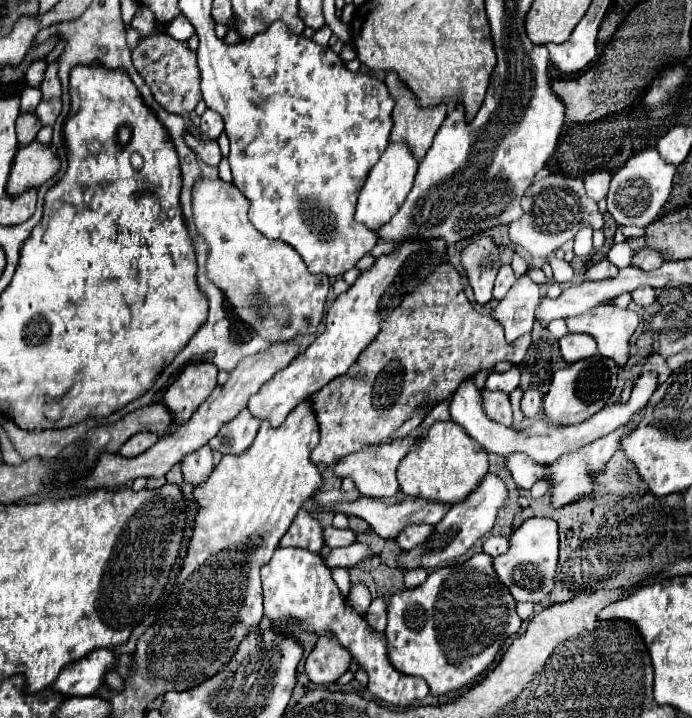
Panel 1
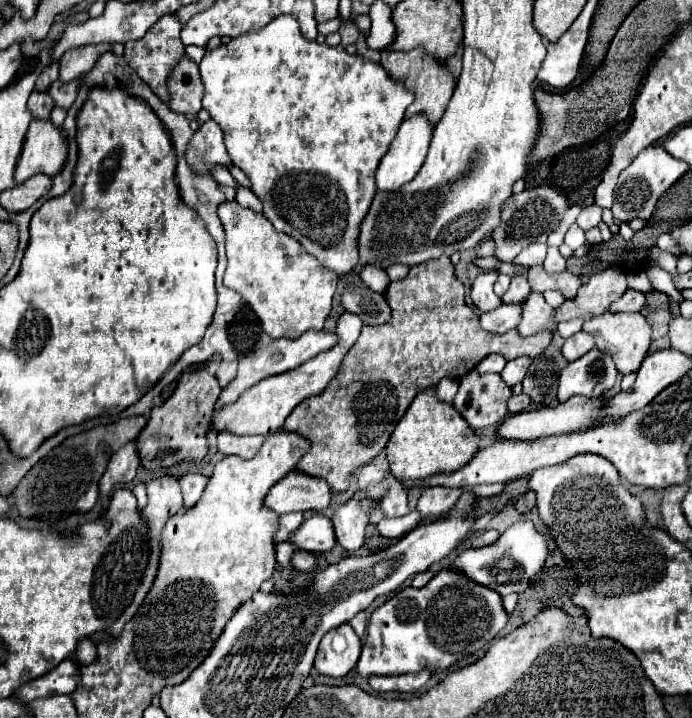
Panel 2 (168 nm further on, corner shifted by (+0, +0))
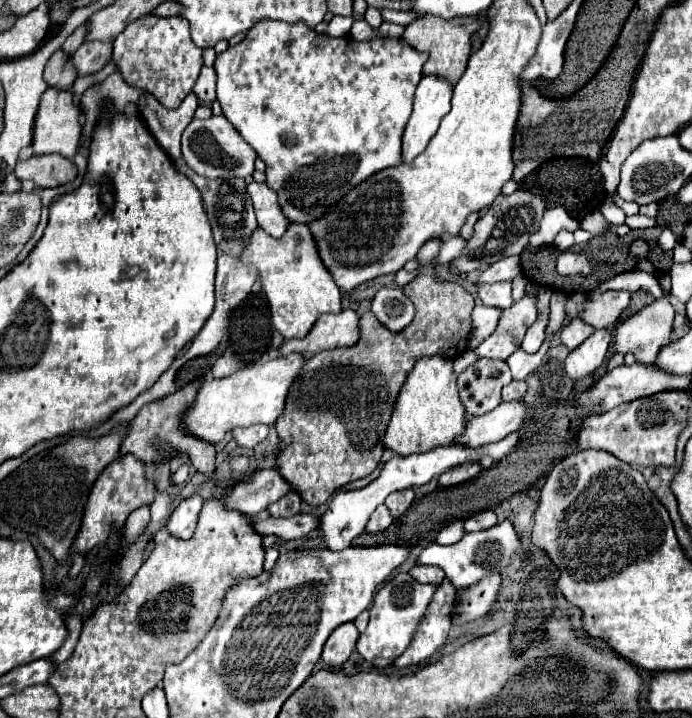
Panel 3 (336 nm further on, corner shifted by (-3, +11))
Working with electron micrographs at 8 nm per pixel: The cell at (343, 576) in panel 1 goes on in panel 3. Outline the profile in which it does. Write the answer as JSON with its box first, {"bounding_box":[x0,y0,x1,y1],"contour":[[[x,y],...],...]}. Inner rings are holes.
{"bounding_box":[321,622,359,666],"contour":[[[345,622],[337,626],[323,646],[323,654],[321,654],[323,662],[327,666],[345,664],[357,646],[357,640],[359,640],[359,630],[353,622]]]}

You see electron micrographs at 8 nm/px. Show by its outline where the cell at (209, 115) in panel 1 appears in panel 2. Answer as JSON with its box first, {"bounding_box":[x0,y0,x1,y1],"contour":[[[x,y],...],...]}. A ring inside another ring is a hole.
{"bounding_box":[186,121,232,175],"contour":[[[206,121],[200,125],[200,129],[192,135],[188,147],[186,147],[186,161],[190,163],[190,169],[198,175],[210,175],[210,171],[216,165],[230,167],[232,159],[224,147],[222,129],[216,121]]]}

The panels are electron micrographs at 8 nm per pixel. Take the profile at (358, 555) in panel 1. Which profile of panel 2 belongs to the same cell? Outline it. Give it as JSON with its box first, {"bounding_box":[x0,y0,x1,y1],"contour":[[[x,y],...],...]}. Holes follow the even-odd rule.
{"bounding_box":[292,551,316,573],"contour":[[[294,551],[292,553],[292,565],[304,573],[310,573],[316,565],[316,557],[312,553],[306,553],[306,551]]]}

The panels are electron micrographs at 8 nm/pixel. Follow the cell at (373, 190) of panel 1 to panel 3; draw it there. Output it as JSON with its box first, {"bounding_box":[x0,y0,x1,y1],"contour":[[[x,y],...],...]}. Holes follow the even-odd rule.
{"bounding_box":[401,76,453,164],"contour":[[[433,76],[421,78],[421,82],[417,86],[417,92],[415,92],[413,114],[411,114],[411,118],[409,118],[407,126],[405,126],[405,132],[403,132],[403,146],[401,146],[401,162],[403,164],[411,164],[427,148],[427,142],[437,132],[441,118],[451,110],[451,106],[449,106],[451,94],[453,94],[453,88],[445,80],[433,78]]]}

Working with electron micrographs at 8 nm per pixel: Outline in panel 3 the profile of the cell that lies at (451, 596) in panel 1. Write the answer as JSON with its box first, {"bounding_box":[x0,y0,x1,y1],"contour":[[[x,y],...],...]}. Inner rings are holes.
{"bounding_box":[357,574,439,670],"contour":[[[397,574],[389,584],[385,584],[371,606],[371,620],[367,630],[359,636],[357,652],[377,670],[387,668],[395,658],[399,658],[411,644],[415,632],[419,630],[427,608],[433,600],[433,594],[439,586],[435,584],[421,584],[409,574]]]}

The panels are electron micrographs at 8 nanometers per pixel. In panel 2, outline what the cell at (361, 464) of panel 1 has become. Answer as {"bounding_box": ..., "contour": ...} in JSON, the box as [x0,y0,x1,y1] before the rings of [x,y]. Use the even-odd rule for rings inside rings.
{"bounding_box":[382,477,408,517],"contour":[[[386,477],[390,483],[390,493],[382,499],[382,507],[384,507],[384,515],[386,517],[402,517],[408,515],[408,495],[406,489],[402,489],[402,485],[394,479],[394,477]]]}

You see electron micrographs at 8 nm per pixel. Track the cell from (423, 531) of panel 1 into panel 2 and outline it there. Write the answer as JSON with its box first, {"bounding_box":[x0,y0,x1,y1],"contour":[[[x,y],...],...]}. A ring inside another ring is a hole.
{"bounding_box":[376,511,420,539],"contour":[[[412,511],[404,517],[396,517],[396,519],[382,519],[376,523],[376,529],[382,537],[388,537],[388,539],[396,539],[396,537],[402,537],[406,531],[410,531],[416,521],[420,521],[420,513],[418,511]]]}

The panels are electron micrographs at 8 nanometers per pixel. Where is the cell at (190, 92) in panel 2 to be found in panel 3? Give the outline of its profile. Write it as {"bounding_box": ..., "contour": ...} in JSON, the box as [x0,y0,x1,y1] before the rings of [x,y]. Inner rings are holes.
{"bounding_box":[193,66,215,106],"contour":[[[207,66],[201,68],[199,78],[193,86],[193,92],[197,94],[201,104],[211,106],[211,102],[215,100],[215,70],[213,68],[207,68]]]}

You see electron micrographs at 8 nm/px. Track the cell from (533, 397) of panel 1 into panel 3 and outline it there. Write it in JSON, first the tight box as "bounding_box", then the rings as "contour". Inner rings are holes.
{"bounding_box":[503,380,527,402],"contour":[[[513,380],[511,384],[507,384],[507,386],[503,388],[503,400],[505,400],[505,402],[521,400],[521,398],[525,396],[525,392],[527,392],[527,384],[525,384],[523,380],[521,380],[521,382]]]}

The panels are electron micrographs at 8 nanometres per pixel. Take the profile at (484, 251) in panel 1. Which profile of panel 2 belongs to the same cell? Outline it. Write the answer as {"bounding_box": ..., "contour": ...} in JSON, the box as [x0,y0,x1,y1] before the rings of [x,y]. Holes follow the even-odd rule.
{"bounding_box":[470,270,502,311],"contour":[[[494,270],[484,271],[480,273],[474,283],[472,283],[472,291],[470,291],[470,297],[472,297],[472,303],[480,309],[480,311],[494,311],[496,307],[502,305],[502,299],[492,291],[492,285],[494,285],[494,279],[498,277],[499,272]]]}

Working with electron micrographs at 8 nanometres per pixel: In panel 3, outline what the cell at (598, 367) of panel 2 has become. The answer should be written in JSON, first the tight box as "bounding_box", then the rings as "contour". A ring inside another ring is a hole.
{"bounding_box":[565,330,611,380],"contour":[[[595,330],[581,346],[577,346],[565,360],[565,372],[571,380],[583,380],[605,364],[611,344],[607,330]]]}

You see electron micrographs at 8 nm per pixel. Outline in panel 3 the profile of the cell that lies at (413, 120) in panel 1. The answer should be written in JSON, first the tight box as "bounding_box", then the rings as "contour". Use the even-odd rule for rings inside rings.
{"bounding_box":[403,16,479,86],"contour":[[[425,16],[425,18],[417,18],[413,20],[405,32],[403,32],[403,42],[407,42],[411,48],[415,48],[417,52],[427,52],[429,58],[423,66],[423,76],[437,76],[443,78],[445,82],[449,82],[451,86],[457,84],[457,80],[463,76],[465,66],[467,66],[467,58],[471,54],[471,32],[475,32],[479,28],[477,24],[477,16],[469,16],[469,18],[435,18],[435,16]]]}

